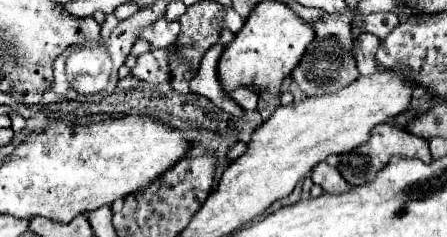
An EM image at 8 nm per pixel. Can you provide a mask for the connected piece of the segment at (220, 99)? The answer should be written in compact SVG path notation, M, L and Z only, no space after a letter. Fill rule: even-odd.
M218 41L214 47L208 49L208 53L202 59L202 67L198 69L196 77L190 81L190 91L208 97L212 103L216 103L220 109L224 109L226 113L230 113L234 117L244 117L244 111L224 93L218 77L214 75L218 71L218 61L220 61L224 47L226 45L222 41Z

